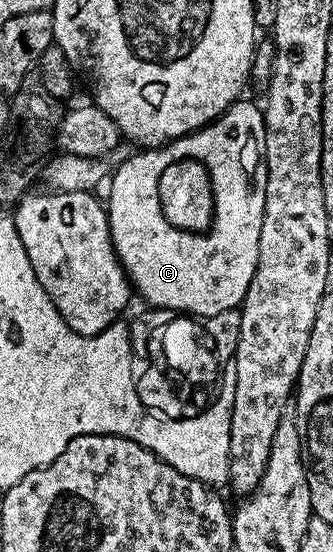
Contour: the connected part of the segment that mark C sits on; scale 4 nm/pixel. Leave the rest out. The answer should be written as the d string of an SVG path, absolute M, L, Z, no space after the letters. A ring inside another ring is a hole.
M241 98L235 104L230 105L223 116L219 116L205 128L191 132L189 136L172 140L169 144L163 144L160 148L137 151L126 162L115 165L110 177L112 189L108 192L108 200L106 199L112 244L116 248L116 256L124 267L124 273L128 276L135 295L137 292L148 303L146 305L153 309L168 309L173 314L187 314L189 317L199 318L222 314L231 308L239 309L240 305L244 303L244 295L250 288L254 270L258 266L258 238L262 234L262 214L266 206L265 142L266 126L264 125L263 107L259 103L251 104L248 98Z

